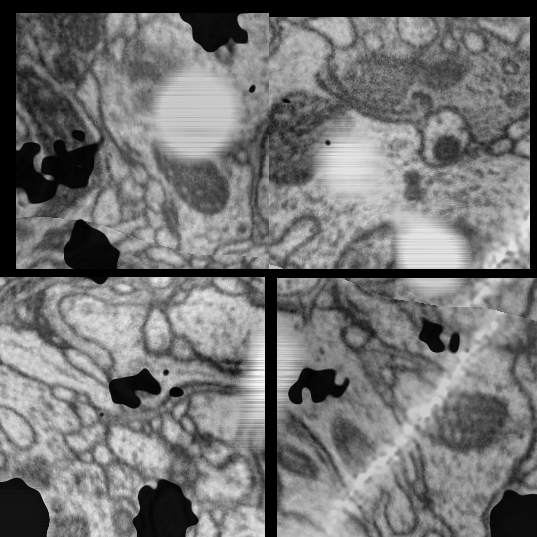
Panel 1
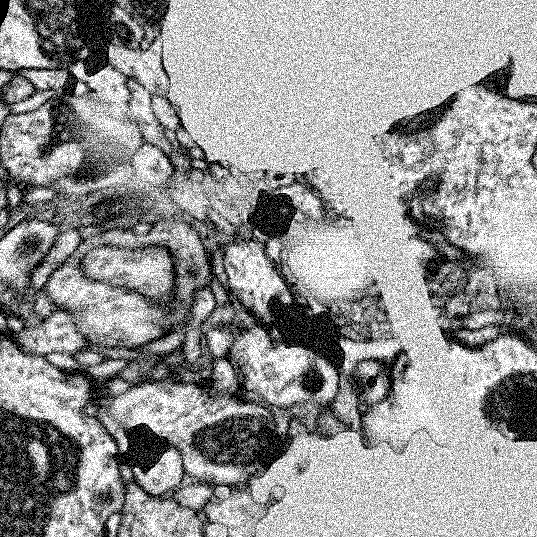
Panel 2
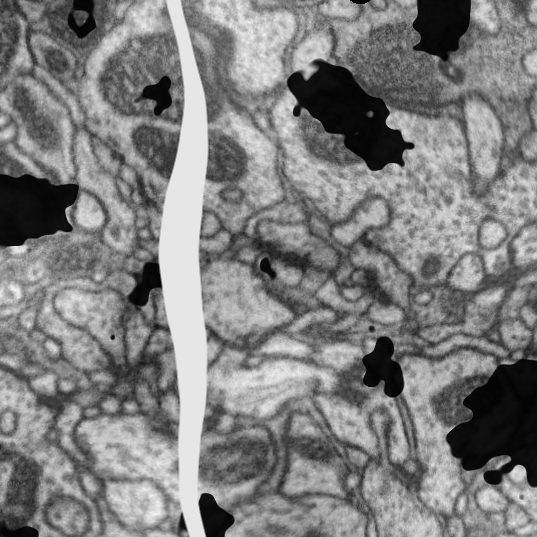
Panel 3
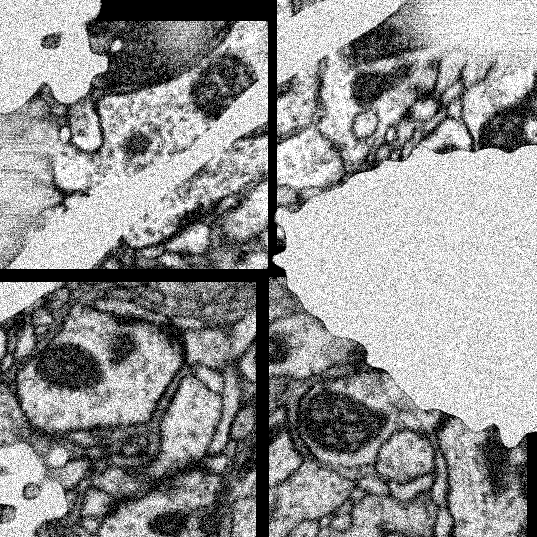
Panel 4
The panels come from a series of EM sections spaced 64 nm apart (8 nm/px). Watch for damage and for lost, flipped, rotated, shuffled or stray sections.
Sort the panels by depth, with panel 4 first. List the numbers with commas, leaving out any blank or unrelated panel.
4, 2, 3, 1

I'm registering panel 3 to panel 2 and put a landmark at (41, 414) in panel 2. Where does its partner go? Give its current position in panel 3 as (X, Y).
(16, 437)

